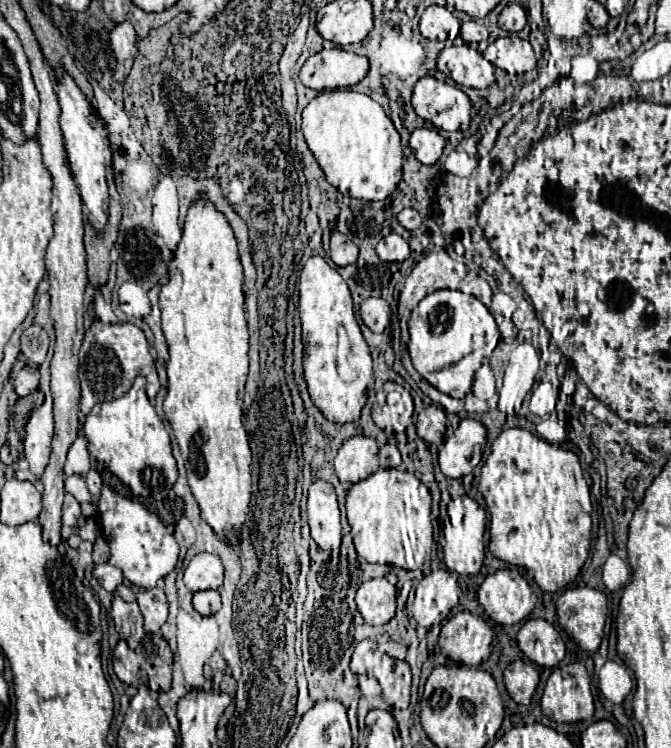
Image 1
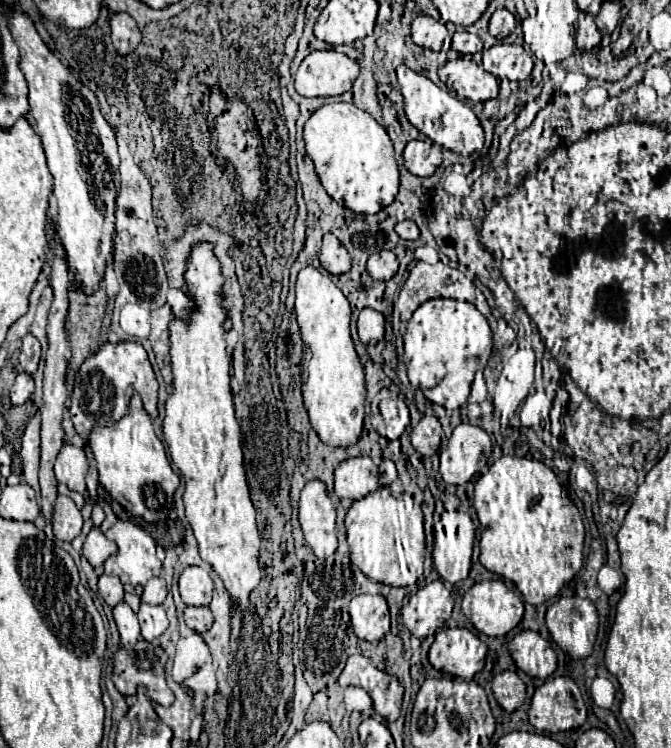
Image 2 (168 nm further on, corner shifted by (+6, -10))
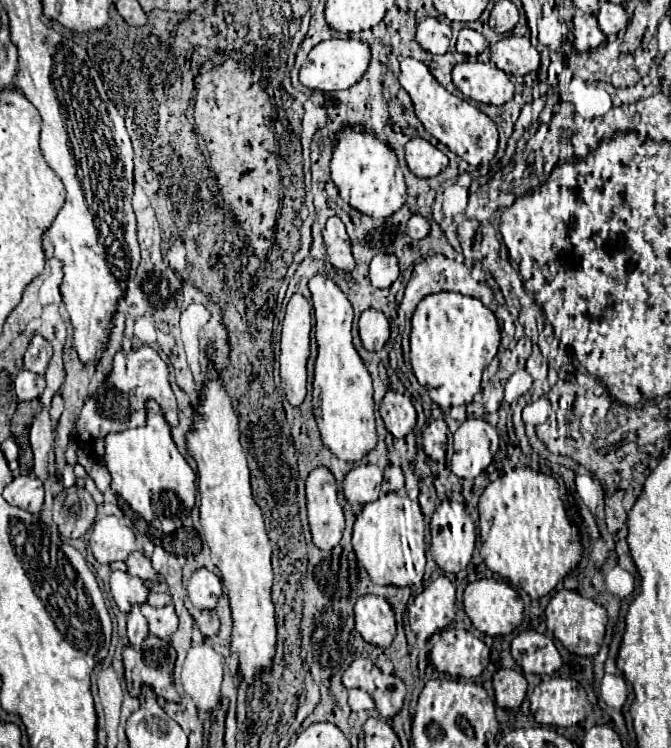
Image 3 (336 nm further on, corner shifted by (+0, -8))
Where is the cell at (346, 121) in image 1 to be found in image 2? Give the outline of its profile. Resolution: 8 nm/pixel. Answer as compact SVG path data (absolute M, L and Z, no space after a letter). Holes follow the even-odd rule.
M328 104L316 110L304 126L306 152L312 158L326 192L356 214L376 214L398 194L398 166L386 130L354 104Z

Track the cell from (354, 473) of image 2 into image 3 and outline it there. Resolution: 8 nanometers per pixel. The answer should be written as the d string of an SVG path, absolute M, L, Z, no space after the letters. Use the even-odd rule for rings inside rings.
M360 464L346 474L342 482L342 492L352 506L364 506L378 498L380 484L382 470L376 464Z

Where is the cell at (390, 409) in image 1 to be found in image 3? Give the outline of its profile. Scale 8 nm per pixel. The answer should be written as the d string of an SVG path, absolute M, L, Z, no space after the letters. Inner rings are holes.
M388 391L380 404L379 412L386 430L394 434L394 438L404 438L416 426L414 404L404 394Z

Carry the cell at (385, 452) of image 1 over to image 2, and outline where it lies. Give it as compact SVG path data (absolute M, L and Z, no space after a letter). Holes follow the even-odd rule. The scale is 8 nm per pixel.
M383 459L378 468L380 486L389 486L398 478L394 462L390 459Z

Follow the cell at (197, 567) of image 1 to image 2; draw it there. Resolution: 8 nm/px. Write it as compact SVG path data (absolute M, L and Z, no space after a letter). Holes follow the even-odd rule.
M188 566L180 574L180 596L188 606L208 606L214 582L210 574L198 566Z

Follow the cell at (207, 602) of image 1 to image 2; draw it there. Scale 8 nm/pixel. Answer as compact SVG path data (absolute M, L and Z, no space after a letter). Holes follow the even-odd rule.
M188 606L186 610L184 610L184 620L186 620L186 624L188 624L188 628L192 628L192 630L196 630L196 632L206 632L206 630L210 630L210 626L212 626L212 612L210 612L210 608L206 608L206 606L200 606L200 608L194 608L194 606Z

